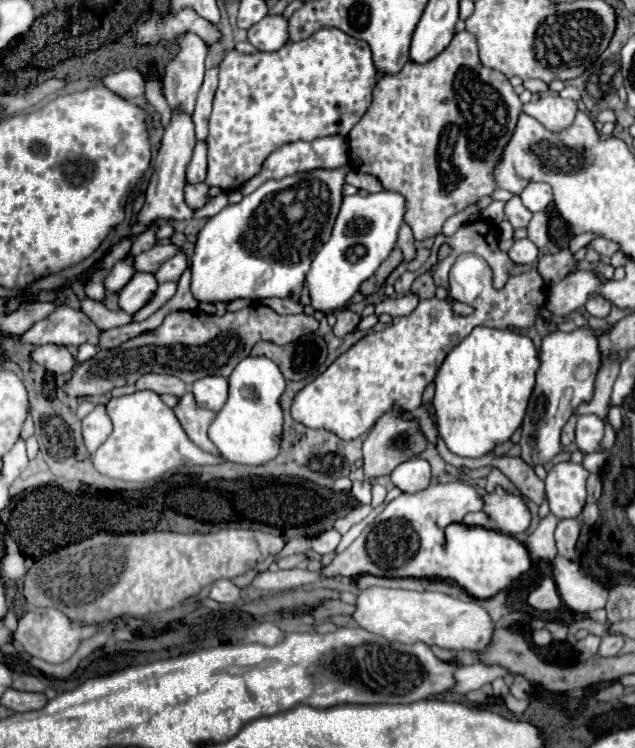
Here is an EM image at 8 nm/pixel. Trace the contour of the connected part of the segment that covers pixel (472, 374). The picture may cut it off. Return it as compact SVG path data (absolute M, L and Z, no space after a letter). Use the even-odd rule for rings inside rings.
M474 327L472 333L454 347L444 359L442 367L436 375L436 395L434 407L438 415L438 431L444 439L446 447L460 457L482 457L492 451L496 445L508 441L512 433L522 425L526 405L532 393L534 375L540 367L536 357L536 347L532 339L512 331L512 329L490 329L490 327Z

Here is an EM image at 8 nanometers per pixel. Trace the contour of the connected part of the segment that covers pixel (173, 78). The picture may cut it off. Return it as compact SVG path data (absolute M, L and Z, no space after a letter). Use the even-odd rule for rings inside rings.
M182 33L178 37L178 51L166 63L164 95L168 105L184 105L188 113L194 109L196 95L204 79L204 59L208 45L196 33Z

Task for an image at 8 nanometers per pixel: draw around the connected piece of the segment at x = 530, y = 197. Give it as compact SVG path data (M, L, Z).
M530 183L520 197L524 207L536 213L536 211L544 211L552 203L552 189L548 183Z

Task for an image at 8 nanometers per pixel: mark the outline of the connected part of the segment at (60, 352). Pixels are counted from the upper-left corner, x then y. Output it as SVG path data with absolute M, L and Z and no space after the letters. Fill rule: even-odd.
M40 345L32 351L32 361L42 365L44 369L62 375L74 367L74 357L68 353L66 347L60 345Z

